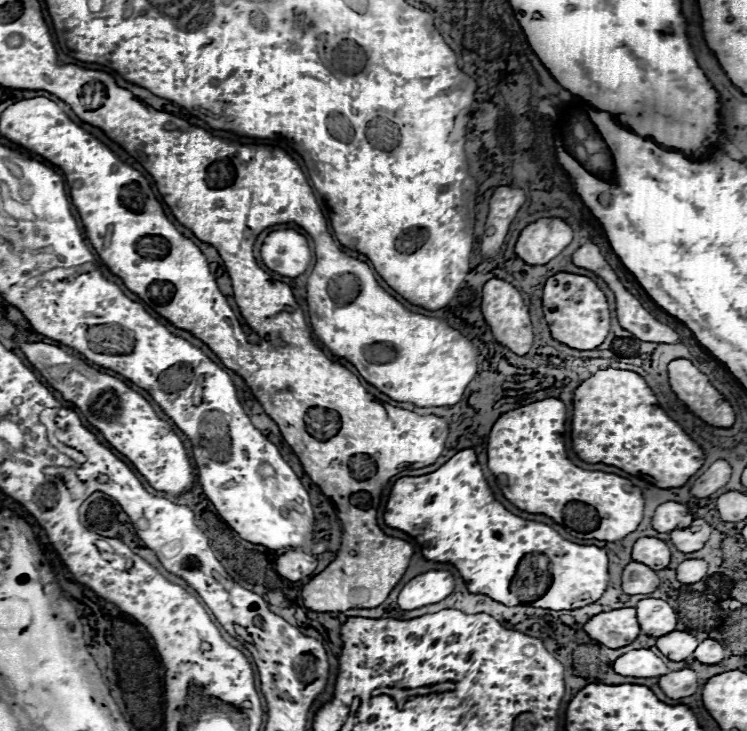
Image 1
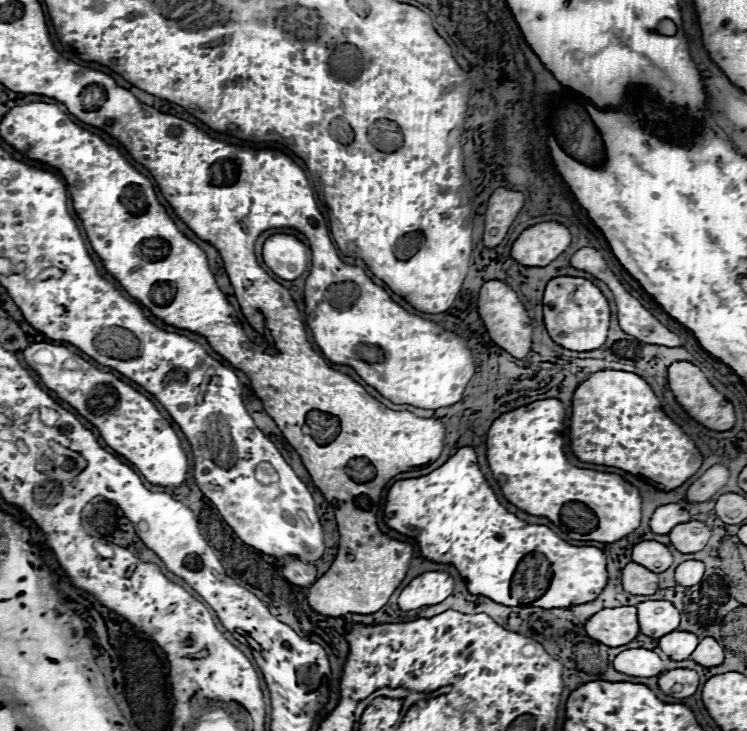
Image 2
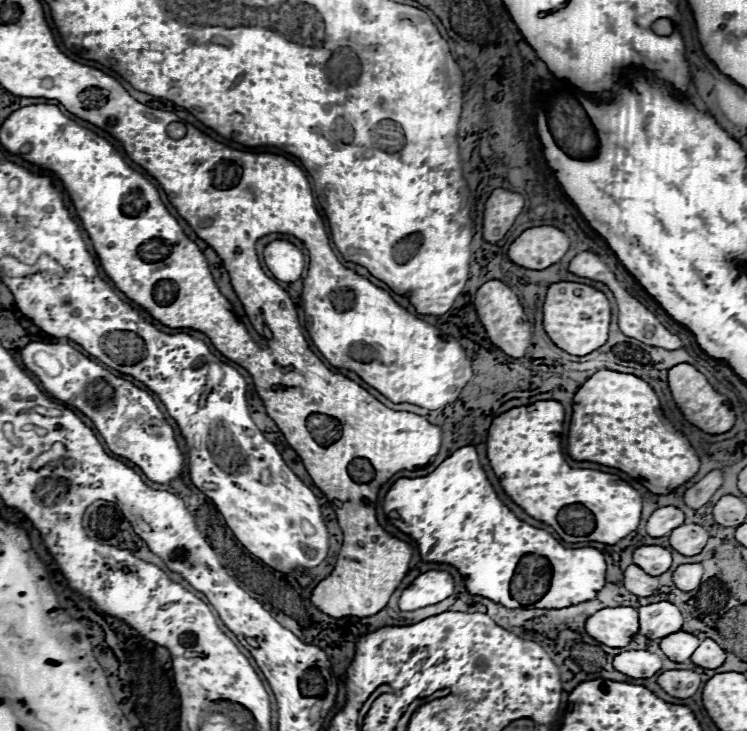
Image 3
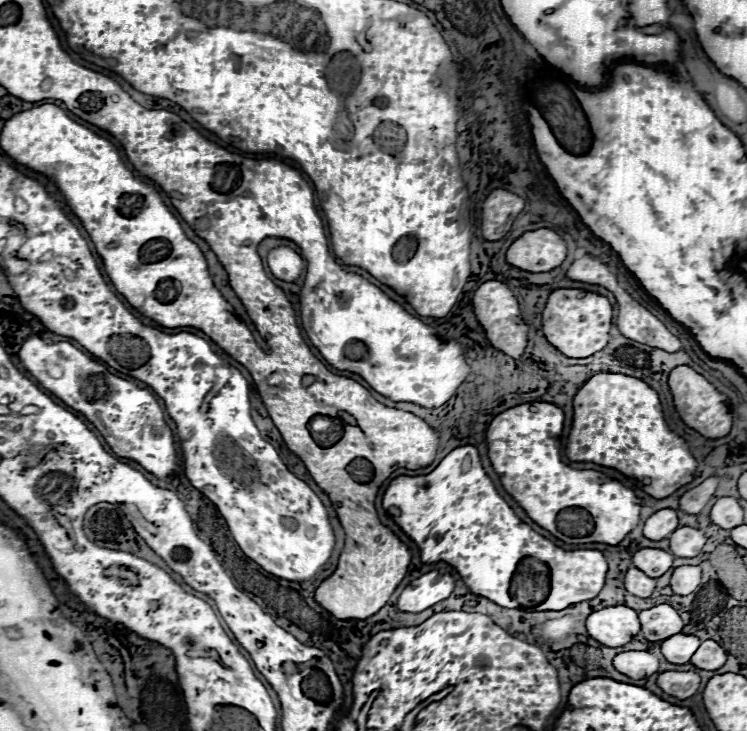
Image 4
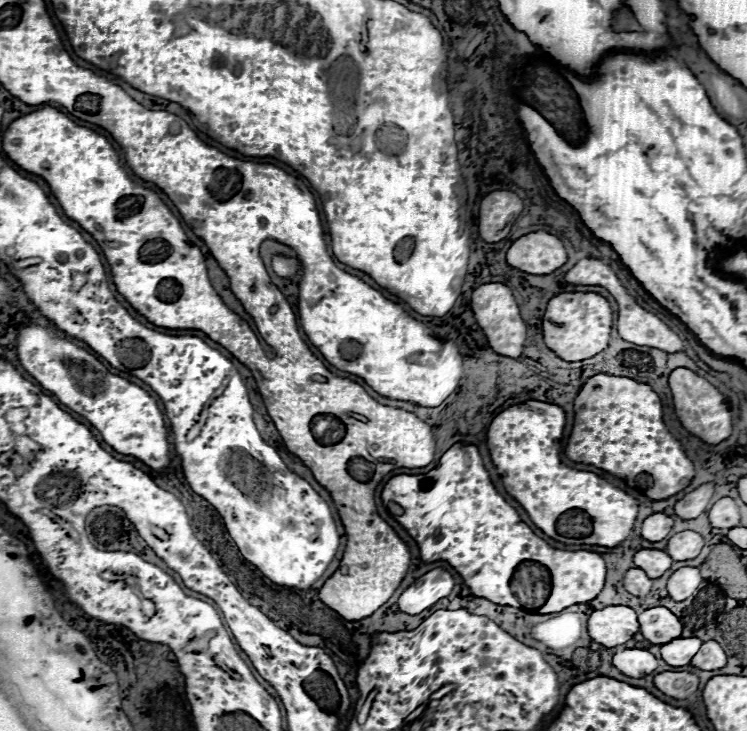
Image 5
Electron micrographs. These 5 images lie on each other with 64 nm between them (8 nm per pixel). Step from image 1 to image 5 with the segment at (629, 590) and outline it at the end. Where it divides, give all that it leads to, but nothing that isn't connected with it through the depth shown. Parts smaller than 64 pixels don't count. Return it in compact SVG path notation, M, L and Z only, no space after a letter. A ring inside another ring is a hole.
M630 568L624 576L624 588L634 596L646 596L652 590L652 578L648 578L640 568Z

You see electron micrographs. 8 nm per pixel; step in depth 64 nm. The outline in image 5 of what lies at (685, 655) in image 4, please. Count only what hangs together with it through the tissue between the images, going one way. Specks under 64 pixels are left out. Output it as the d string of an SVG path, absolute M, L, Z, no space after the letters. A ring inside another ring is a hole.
M674 638L662 646L662 660L670 666L686 666L700 650L700 638Z

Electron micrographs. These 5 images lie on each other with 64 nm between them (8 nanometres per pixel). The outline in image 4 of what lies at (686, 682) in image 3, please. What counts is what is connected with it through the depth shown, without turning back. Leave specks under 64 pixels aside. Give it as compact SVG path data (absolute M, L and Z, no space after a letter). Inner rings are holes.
M660 672L656 684L670 696L678 700L686 700L696 694L700 686L700 676L696 672Z

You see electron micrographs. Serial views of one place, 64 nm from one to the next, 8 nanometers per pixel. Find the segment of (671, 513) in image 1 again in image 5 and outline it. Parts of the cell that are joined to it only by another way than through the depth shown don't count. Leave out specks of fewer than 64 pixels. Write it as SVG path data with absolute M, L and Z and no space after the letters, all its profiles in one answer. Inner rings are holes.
M656 512L642 522L642 532L640 534L648 542L660 542L670 534L672 526L674 526L672 516L666 516L664 512Z

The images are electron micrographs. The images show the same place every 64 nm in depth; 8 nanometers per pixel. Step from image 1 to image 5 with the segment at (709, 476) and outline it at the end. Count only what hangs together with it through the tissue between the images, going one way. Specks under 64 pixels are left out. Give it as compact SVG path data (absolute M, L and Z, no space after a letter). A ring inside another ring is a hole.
M702 484L700 488L692 490L690 494L686 494L682 500L678 500L674 504L674 514L682 520L698 518L706 510L712 494L714 494L714 486L712 484Z

